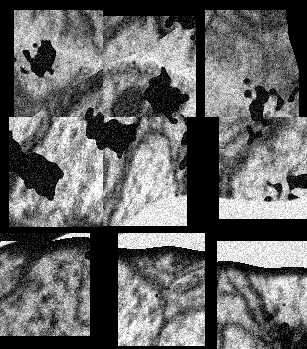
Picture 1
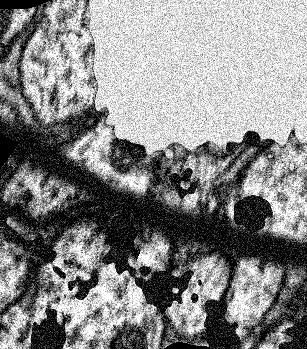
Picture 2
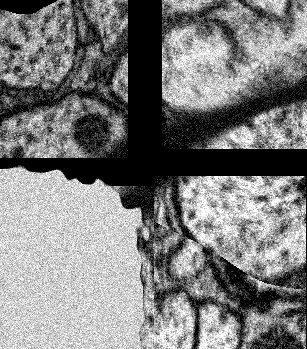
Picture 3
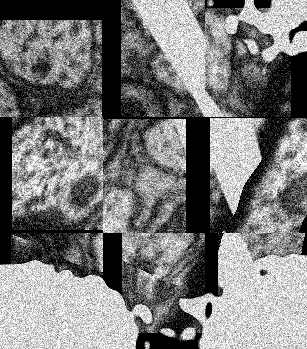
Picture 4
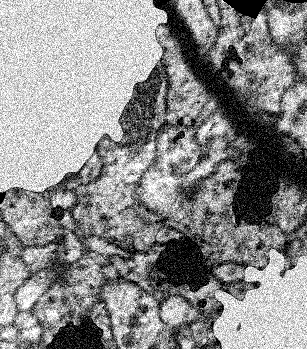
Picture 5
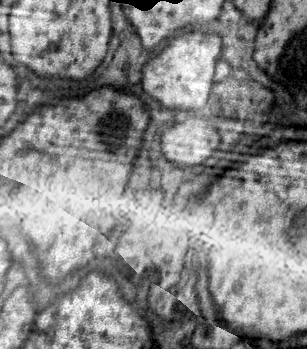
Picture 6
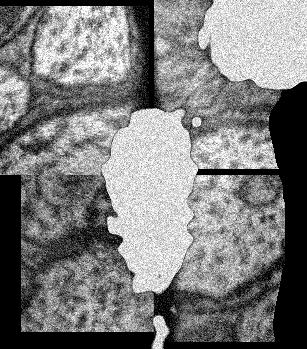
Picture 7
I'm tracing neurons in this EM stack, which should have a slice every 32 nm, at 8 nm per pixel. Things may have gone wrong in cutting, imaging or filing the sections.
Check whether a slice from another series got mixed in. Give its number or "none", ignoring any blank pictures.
5

